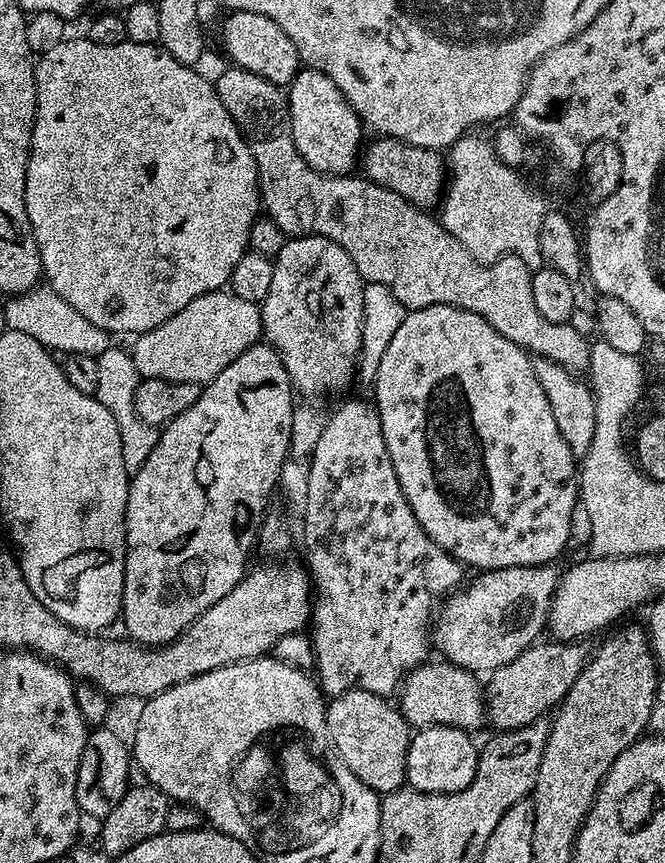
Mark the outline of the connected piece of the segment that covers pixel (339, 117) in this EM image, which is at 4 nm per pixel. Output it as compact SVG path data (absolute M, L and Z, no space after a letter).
M304 66L287 85L286 99L294 146L298 146L298 154L302 154L305 162L314 170L330 176L351 173L355 164L357 167L362 152L360 139L366 128L342 92L324 74Z

